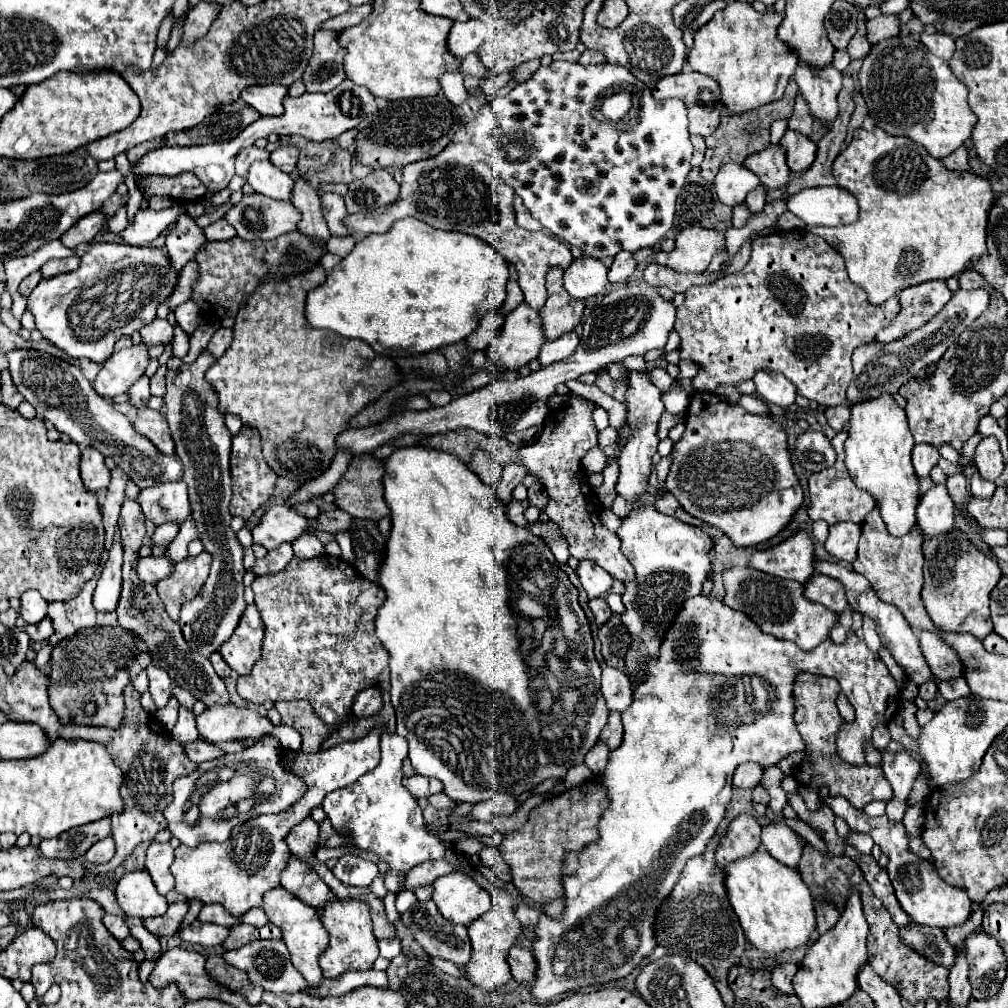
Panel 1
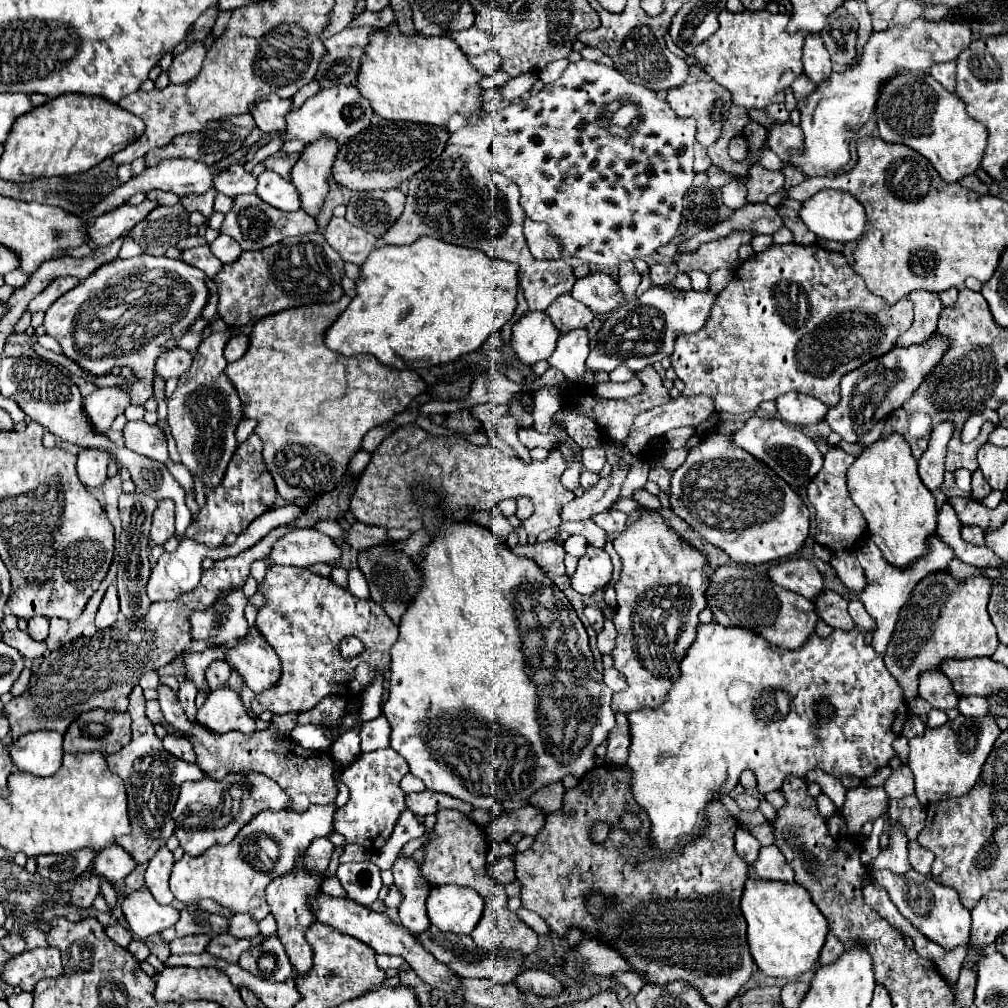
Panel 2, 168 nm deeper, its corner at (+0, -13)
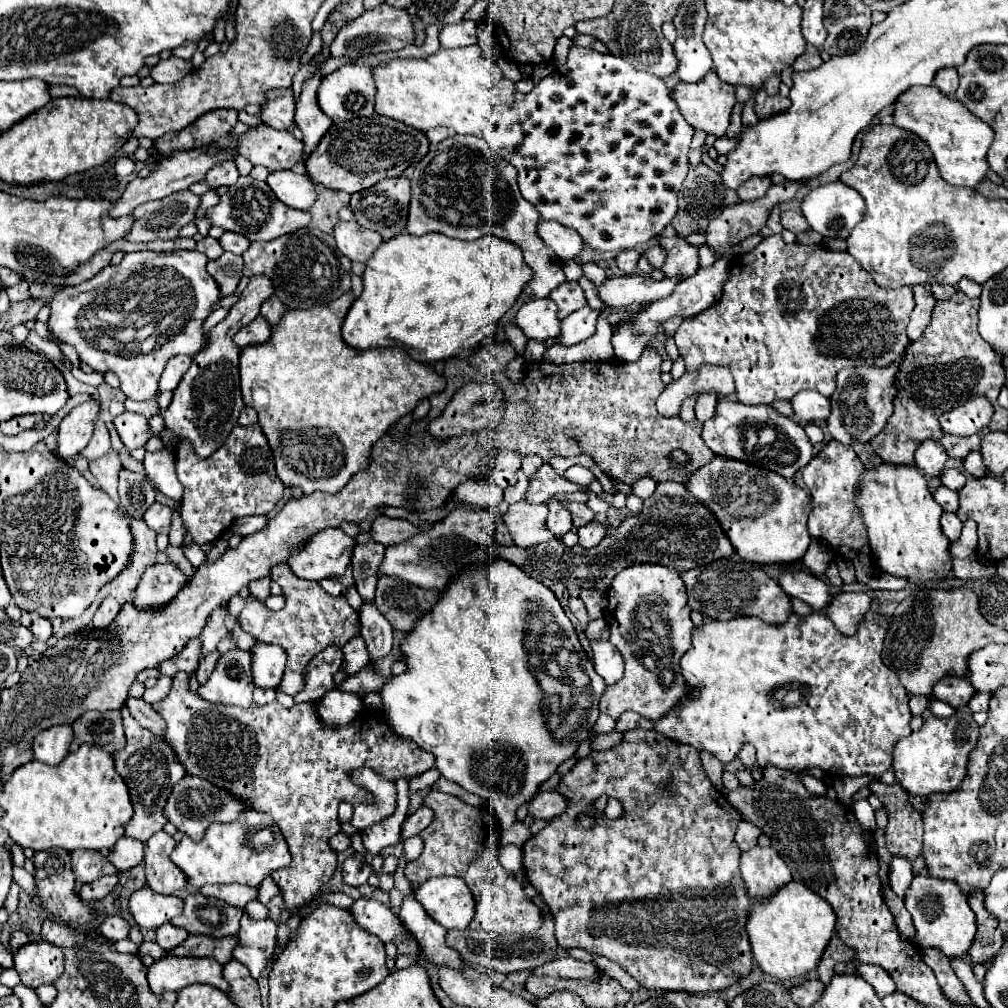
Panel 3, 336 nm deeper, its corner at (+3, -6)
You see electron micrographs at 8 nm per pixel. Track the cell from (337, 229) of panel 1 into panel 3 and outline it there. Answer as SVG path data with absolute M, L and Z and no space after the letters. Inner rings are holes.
M339 221L333 235L343 255L347 255L351 261L363 261L363 263L367 263L375 253L375 249L383 243L377 231L363 229L355 221Z

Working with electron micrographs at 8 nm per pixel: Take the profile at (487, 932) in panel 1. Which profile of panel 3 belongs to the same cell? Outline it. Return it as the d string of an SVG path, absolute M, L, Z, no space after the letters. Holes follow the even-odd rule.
M429 791L423 799L423 805L435 811L435 821L425 827L419 835L425 843L419 859L407 863L405 877L411 885L421 885L431 877L453 875L461 877L473 893L475 899L475 917L469 923L469 929L493 931L493 933L533 933L541 927L541 909L527 899L521 883L499 863L499 841L501 825L491 809L467 805L463 799Z

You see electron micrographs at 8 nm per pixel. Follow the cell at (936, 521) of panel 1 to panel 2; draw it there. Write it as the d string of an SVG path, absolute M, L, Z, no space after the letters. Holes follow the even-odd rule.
M932 532L932 536L928 538L928 550L926 550L926 554L924 554L922 558L916 558L916 560L914 560L910 566L906 566L906 568L896 568L896 566L888 564L888 562L882 558L878 546L876 546L868 536L860 538L860 540L856 542L856 548L854 548L854 550L856 550L858 562L860 562L860 566L864 568L866 578L868 578L868 584L866 584L866 588L858 594L858 600L864 604L866 612L868 612L868 614L876 620L876 624L878 624L878 628L876 628L876 632L874 632L874 636L872 636L872 648L874 648L878 654L886 654L886 646L888 646L890 634L892 634L892 630L894 630L894 624L896 624L896 620L898 620L898 612L900 612L900 608L906 604L906 600L910 598L912 588L914 588L924 576L928 576L928 574L932 574L932 572L936 572L936 570L944 570L944 568L948 566L948 562L954 558L954 550L940 540L938 532Z

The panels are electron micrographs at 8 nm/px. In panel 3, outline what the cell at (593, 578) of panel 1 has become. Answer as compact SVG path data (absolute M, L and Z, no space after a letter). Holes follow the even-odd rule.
M593 521L593 523L587 523L583 527L579 527L577 535L579 535L579 545L581 547L595 547L605 535L607 535L607 525L599 523L599 521Z

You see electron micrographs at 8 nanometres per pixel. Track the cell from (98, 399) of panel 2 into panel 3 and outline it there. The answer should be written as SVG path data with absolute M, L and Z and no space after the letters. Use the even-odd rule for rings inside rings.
M87 401L77 405L71 413L63 417L57 427L57 457L69 461L77 457L89 443L93 435L93 425L99 417L99 403Z

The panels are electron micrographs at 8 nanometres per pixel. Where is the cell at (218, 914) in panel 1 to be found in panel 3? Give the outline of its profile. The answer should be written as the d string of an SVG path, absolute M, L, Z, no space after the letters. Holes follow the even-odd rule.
M249 901L245 911L249 911L249 917L259 921L259 919L267 919L269 917L269 905L263 905L259 901Z

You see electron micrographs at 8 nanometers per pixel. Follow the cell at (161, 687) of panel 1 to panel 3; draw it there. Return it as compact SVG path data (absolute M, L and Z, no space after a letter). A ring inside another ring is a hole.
M177 673L173 677L173 685L169 695L155 703L153 709L163 717L165 721L165 741L171 745L171 749L177 753L179 761L185 765L189 775L207 779L209 783L219 785L227 793L231 793L235 799L241 799L249 809L265 811L269 813L275 823L279 825L289 853L293 857L289 867L277 869L271 873L273 881L279 885L285 903L289 909L301 909L305 903L309 903L319 887L331 879L337 867L337 851L329 847L329 839L341 831L341 821L337 817L339 803L369 803L373 799L369 791L365 791L361 785L353 783L349 777L351 771L369 767L377 771L383 779L397 781L397 779L415 779L421 773L429 771L433 767L433 755L429 751L419 753L419 745L411 739L405 739L397 735L391 725L385 721L383 713L371 711L363 707L359 715L345 725L331 727L323 723L317 715L319 701L307 701L307 703L295 703L293 707L283 707L279 701L271 705L251 705L249 709L241 709L235 705L215 705L205 699L201 699L197 693L189 687L189 675Z

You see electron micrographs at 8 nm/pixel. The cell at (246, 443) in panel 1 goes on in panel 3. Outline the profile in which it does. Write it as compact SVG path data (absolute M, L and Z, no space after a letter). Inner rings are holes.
M259 423L249 427L235 425L225 443L209 459L199 459L193 453L193 445L183 439L175 449L175 459L177 477L185 487L181 517L197 545L219 539L239 517L271 513L285 491L285 485L275 473L273 451Z

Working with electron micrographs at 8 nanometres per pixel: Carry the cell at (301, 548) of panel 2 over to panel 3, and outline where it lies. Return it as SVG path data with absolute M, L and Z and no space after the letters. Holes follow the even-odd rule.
M341 529L321 531L321 535L317 535L301 555L293 555L287 565L301 579L321 581L327 577L339 577L347 571L355 545L355 539Z

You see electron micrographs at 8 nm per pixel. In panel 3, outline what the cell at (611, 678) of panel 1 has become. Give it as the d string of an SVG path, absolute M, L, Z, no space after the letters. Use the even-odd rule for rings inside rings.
M591 639L589 645L591 645L591 651L593 651L595 671L605 679L607 685L617 683L623 675L623 657L621 657L621 653L609 641Z

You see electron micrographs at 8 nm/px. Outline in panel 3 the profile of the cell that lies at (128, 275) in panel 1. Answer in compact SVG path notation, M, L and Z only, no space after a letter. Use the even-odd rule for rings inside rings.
M195 249L171 253L127 253L119 265L107 265L93 279L57 291L51 301L51 319L47 325L59 339L75 347L83 363L99 373L113 371L121 381L121 391L129 399L153 399L157 395L157 385L167 361L175 355L195 357L207 345L203 323L213 311L215 303L221 299L215 279L205 269L207 263L207 255L201 255Z

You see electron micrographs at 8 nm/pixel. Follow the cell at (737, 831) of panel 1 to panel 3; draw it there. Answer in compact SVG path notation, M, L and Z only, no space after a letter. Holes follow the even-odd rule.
M741 821L739 827L737 827L737 833L735 833L735 841L739 845L741 851L749 851L757 845L757 837L761 835L761 831L749 823L749 821Z

